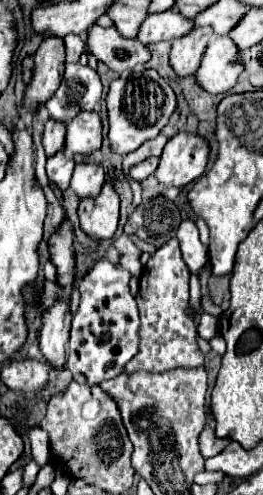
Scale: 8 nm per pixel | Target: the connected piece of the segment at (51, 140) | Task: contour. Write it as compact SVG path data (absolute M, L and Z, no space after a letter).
M52 120L46 122L44 134L42 134L42 146L44 146L44 152L48 158L64 148L64 130L66 130L64 124L58 124Z

